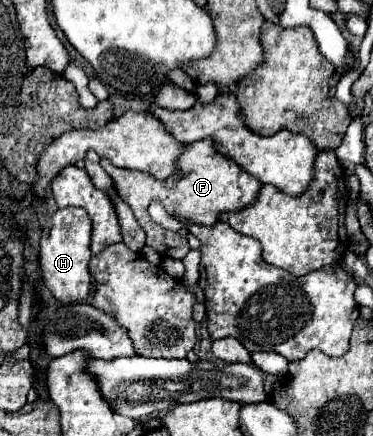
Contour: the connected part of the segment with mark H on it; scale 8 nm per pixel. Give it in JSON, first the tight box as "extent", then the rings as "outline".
{"extent":[39,208,91,302],"outline":[[[61,208],[45,222],[41,230],[39,244],[39,270],[43,284],[59,302],[81,302],[91,292],[91,274],[89,274],[89,250],[91,240],[91,220],[83,208]]]}

